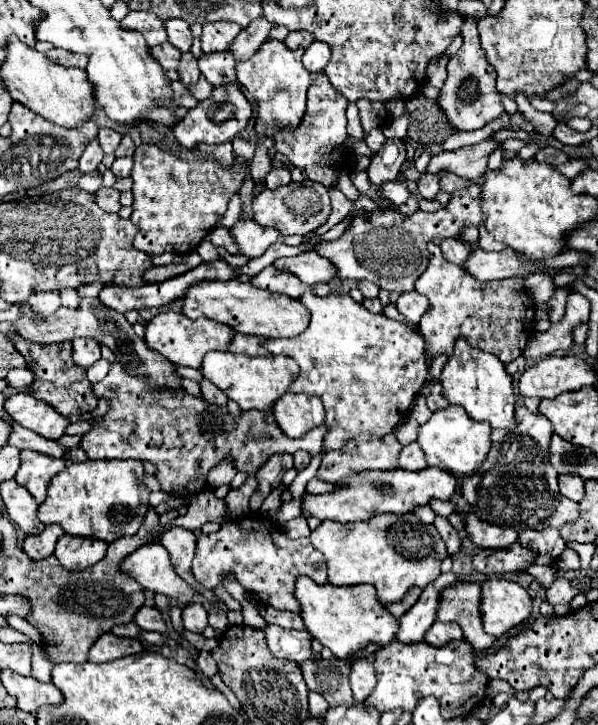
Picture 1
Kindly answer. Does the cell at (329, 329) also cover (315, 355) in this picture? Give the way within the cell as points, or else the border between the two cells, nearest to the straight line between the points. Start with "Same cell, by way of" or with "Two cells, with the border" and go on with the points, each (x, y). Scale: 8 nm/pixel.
Same cell, by way of (317, 355)

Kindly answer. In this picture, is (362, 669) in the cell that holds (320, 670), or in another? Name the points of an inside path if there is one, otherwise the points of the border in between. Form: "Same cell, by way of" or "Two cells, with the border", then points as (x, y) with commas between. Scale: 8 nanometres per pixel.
Two cells, with the border (350, 661), (351, 671), (349, 682), (355, 699), (355, 704)

